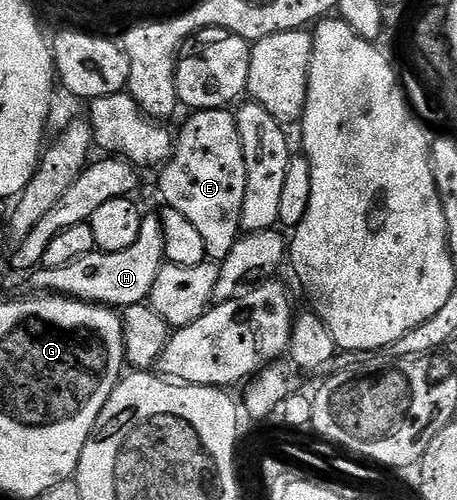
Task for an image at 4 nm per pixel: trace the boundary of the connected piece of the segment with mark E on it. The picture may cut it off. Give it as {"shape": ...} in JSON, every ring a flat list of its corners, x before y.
{"shape":[[211,108,210,110,196,110,180,132,175,133,172,146,172,157,167,164,159,169,160,196,167,207,178,210,186,222,193,224,202,234,202,242,206,242,208,260,219,262,225,260,234,250,237,240,242,233,242,201,246,199,246,158,242,158,242,138,238,138,238,126,235,115,228,108]]}

